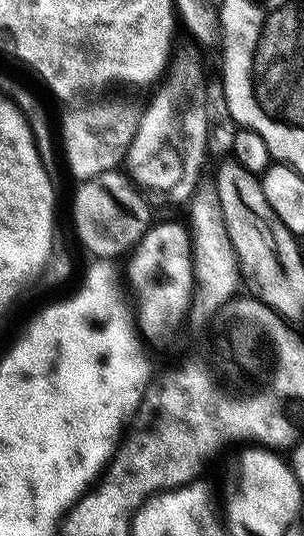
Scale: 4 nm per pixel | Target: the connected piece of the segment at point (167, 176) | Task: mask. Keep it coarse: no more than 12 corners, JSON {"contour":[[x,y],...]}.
{"contour":[[173,54],[124,162],[143,194],[189,202],[210,145],[206,75]]}

